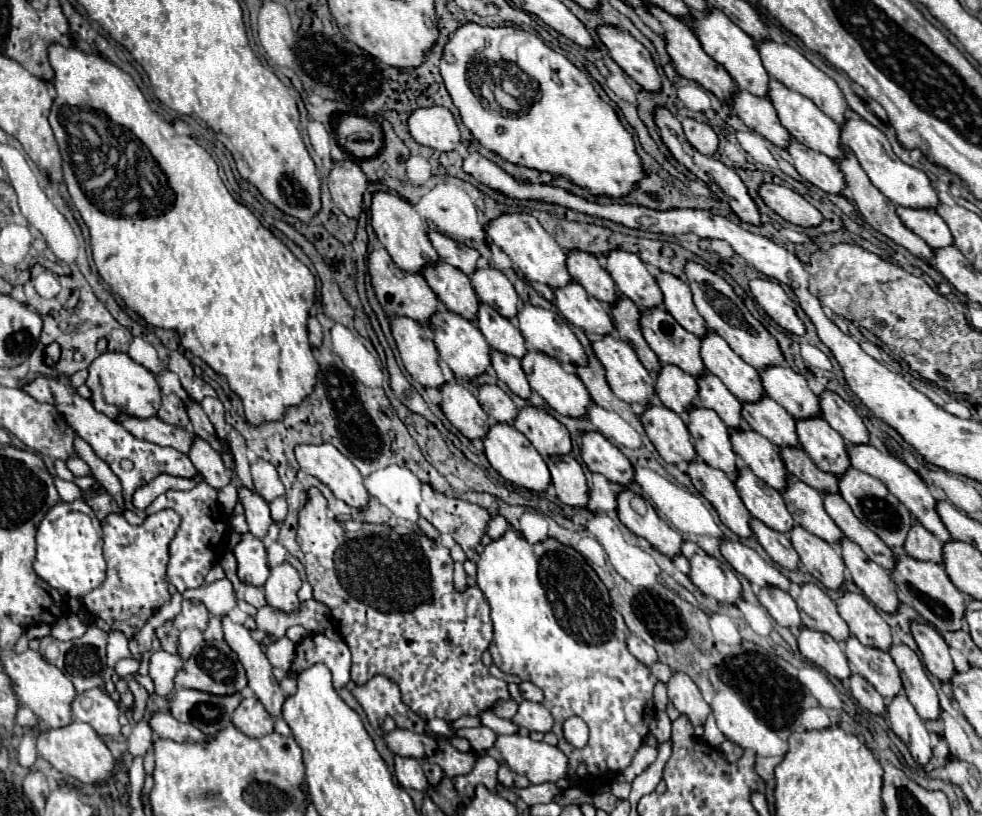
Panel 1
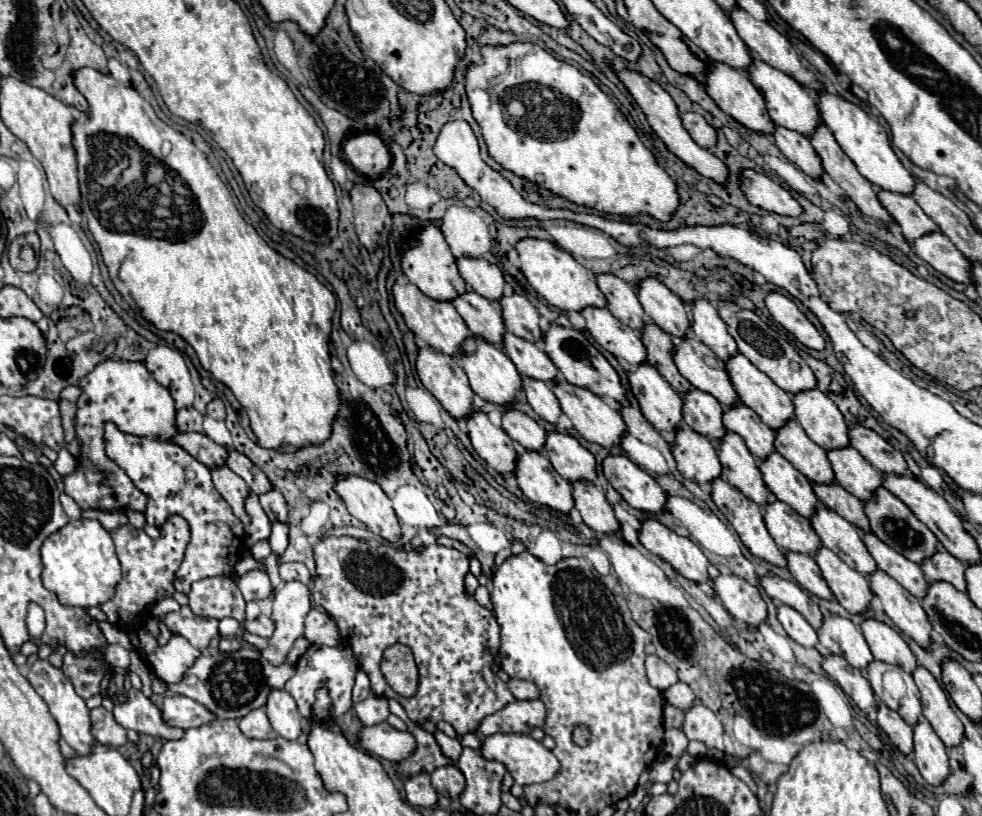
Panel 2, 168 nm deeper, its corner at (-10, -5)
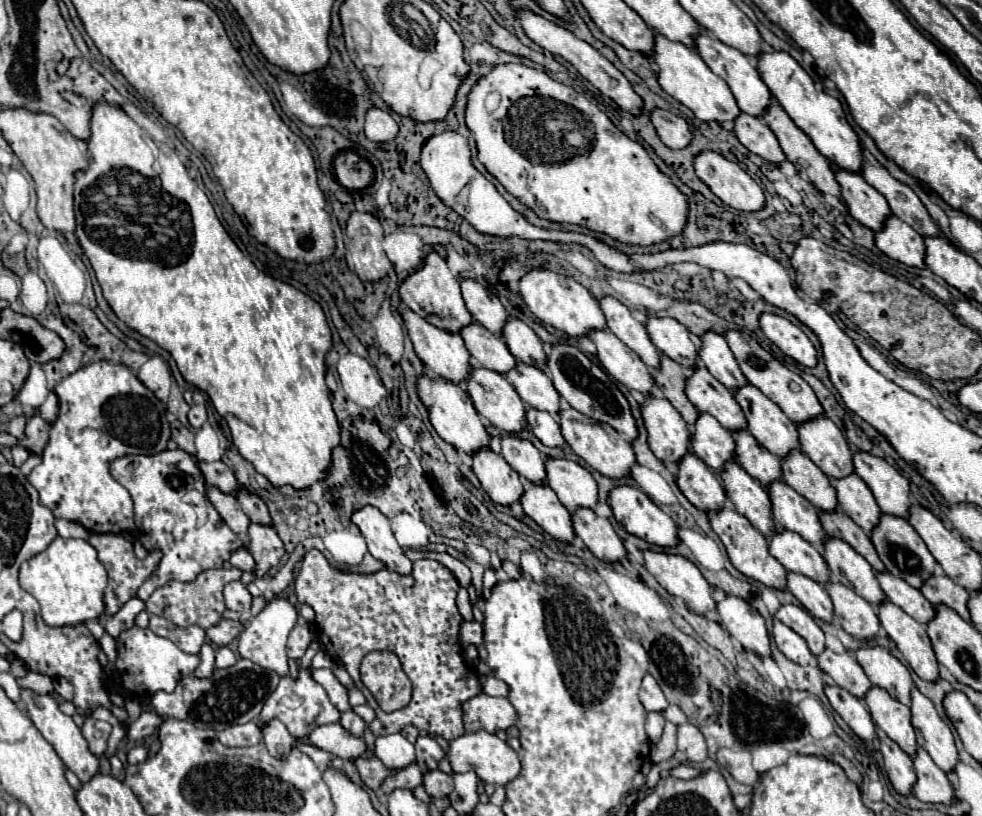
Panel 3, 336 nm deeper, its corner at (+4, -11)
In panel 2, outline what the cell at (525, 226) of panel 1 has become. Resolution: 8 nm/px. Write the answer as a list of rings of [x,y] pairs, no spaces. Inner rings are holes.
[[[522,239],[516,245],[522,273],[526,275],[532,289],[544,297],[552,307],[562,311],[582,311],[586,307],[606,307],[606,297],[596,285],[596,277],[582,267],[572,255],[554,247],[550,241],[542,239]]]

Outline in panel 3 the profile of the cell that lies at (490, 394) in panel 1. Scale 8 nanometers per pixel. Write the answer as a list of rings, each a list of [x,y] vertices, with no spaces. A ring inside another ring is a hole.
[[[506,433],[500,437],[500,445],[502,457],[510,463],[514,471],[518,471],[532,483],[544,483],[546,479],[544,457],[528,439],[520,439],[516,435]]]

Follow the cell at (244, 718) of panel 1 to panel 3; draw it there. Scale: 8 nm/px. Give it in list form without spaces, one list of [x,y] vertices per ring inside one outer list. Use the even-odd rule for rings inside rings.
[[[248,721],[244,725],[232,725],[230,729],[224,729],[220,733],[220,743],[226,747],[250,747],[258,745],[260,741],[262,729],[254,721]]]

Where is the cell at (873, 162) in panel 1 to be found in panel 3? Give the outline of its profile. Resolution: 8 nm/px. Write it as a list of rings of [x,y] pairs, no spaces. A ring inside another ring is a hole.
[[[784,51],[774,53],[762,53],[758,57],[758,71],[762,81],[768,85],[770,93],[776,97],[776,101],[782,105],[782,109],[790,115],[790,119],[812,139],[816,149],[836,167],[846,169],[850,173],[862,171],[862,145],[856,135],[856,131],[848,125],[844,109],[838,99],[830,97],[824,91],[818,91],[814,87],[812,77]]]

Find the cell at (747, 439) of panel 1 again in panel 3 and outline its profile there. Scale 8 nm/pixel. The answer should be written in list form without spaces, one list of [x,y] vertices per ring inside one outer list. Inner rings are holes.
[[[774,481],[770,489],[766,489],[772,503],[772,515],[776,523],[784,529],[796,531],[806,541],[820,545],[824,541],[824,529],[818,521],[818,509],[796,493],[784,481]]]

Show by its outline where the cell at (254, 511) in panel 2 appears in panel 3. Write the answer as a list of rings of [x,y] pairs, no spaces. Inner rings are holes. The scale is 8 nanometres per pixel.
[[[242,547],[242,549],[236,549],[232,555],[230,555],[230,565],[234,567],[240,567],[244,571],[252,571],[254,569],[254,557],[252,553],[248,551],[248,547]]]

